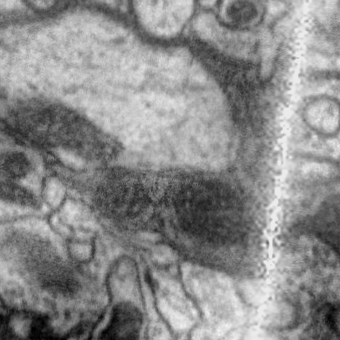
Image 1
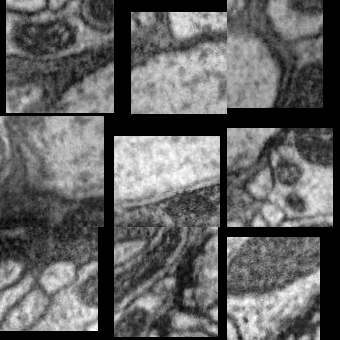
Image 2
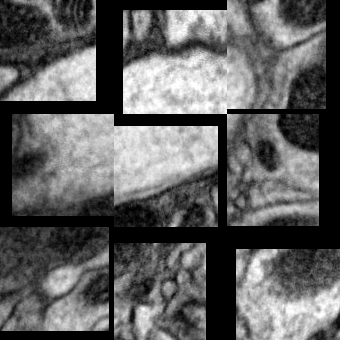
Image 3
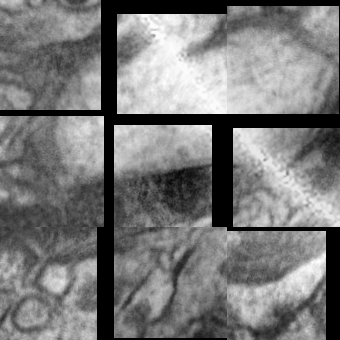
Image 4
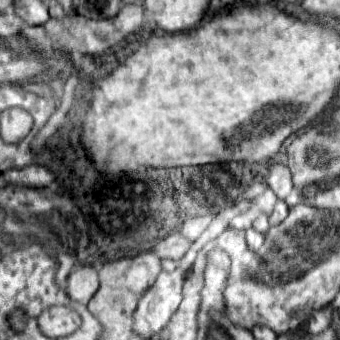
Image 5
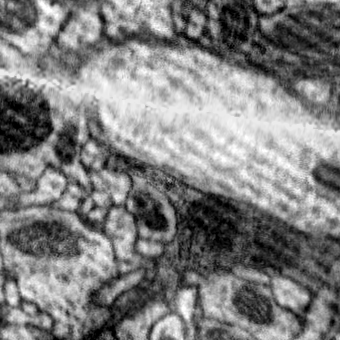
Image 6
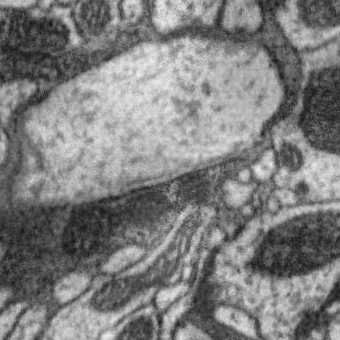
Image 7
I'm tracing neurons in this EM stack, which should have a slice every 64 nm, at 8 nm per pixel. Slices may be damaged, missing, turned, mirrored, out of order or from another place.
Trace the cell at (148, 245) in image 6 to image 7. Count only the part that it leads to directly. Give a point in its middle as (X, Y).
(215, 237)

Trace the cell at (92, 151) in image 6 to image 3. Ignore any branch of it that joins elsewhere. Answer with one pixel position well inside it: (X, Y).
(238, 159)

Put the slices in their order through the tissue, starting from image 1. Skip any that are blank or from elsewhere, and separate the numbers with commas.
1, 5, 4, 2, 7, 3, 6

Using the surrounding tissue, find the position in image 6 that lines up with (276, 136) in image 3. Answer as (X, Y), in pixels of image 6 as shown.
(53, 139)

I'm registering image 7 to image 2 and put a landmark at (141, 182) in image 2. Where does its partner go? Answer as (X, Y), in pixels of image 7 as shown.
(148, 160)

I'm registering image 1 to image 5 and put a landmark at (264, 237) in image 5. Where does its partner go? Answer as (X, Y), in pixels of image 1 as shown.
(74, 246)

